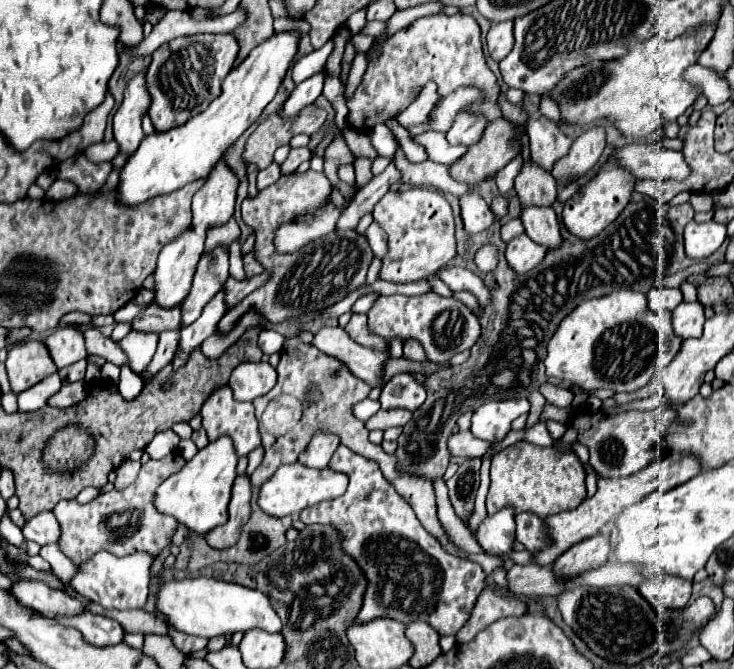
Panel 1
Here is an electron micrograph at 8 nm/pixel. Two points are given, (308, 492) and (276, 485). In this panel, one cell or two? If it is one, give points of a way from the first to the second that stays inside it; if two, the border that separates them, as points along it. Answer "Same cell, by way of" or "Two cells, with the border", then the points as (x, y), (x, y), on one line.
Same cell, by way of (294, 484)

